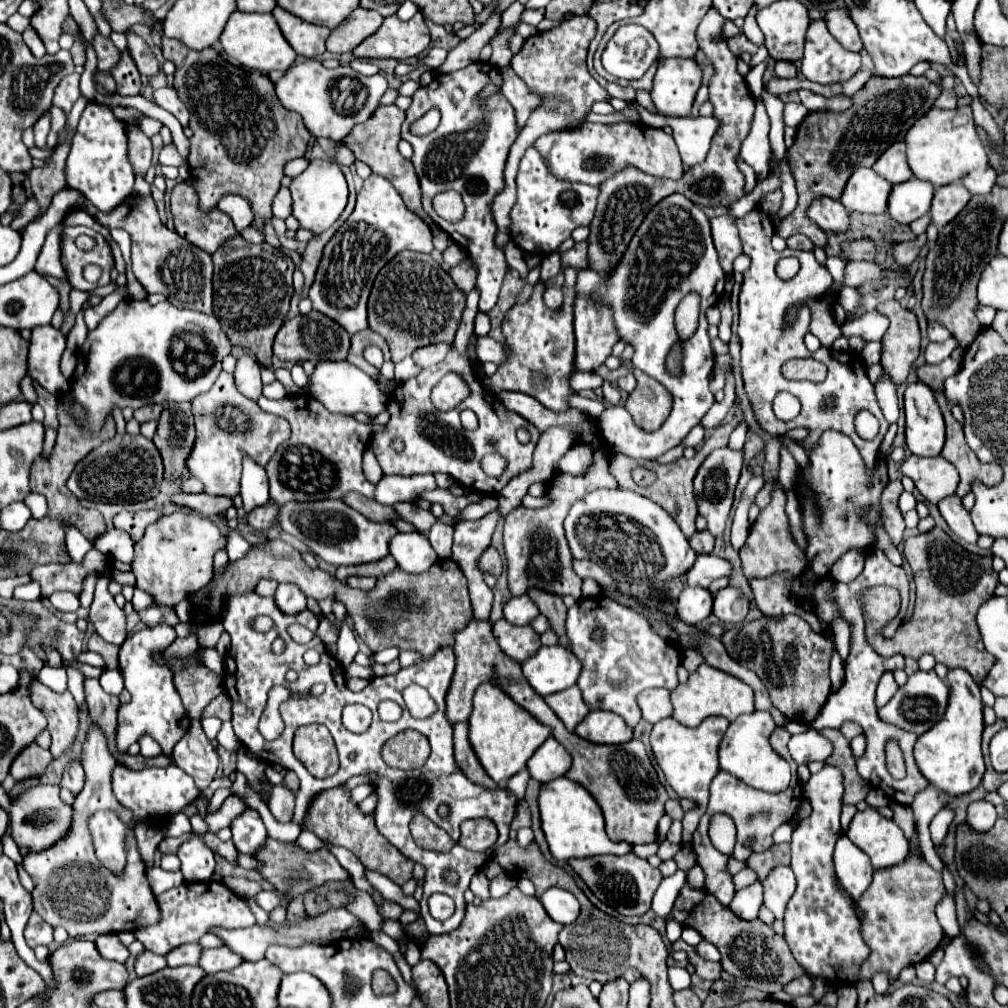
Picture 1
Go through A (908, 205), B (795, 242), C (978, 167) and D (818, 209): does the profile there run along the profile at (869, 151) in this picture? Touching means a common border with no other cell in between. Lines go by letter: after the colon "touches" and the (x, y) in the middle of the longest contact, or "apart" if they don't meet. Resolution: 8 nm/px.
A: apart
B: touches (802, 234)
C: touches (915, 122)
D: touches (808, 207)

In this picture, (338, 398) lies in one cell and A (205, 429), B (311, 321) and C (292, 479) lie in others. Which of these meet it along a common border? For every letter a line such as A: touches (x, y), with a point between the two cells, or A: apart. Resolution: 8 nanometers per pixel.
A: apart
B: touches (330, 360)
C: touches (326, 407)

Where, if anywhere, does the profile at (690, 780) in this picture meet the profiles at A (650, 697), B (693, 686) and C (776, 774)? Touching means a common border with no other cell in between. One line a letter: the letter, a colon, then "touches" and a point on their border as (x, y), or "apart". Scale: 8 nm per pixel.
A: touches (662, 719)
B: touches (701, 722)
C: touches (718, 746)

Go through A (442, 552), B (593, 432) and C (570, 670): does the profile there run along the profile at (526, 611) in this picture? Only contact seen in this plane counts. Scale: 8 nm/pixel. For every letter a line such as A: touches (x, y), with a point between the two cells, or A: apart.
A: apart
B: touches (520, 595)
C: apart

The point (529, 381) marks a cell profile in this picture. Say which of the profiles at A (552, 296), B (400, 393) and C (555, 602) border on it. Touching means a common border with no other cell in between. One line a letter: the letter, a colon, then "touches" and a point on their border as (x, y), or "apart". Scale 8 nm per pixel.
A: touches (548, 306)
B: touches (485, 390)
C: apart

